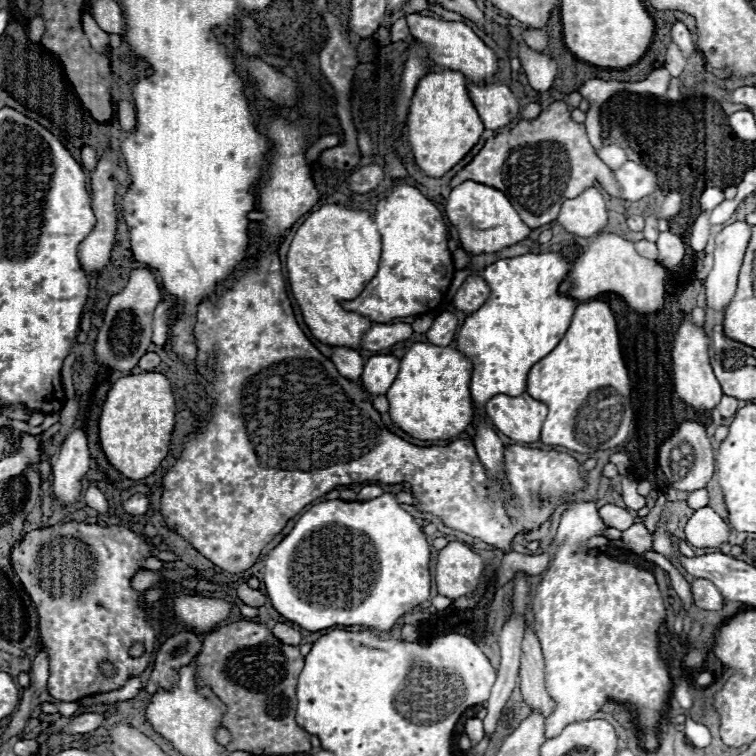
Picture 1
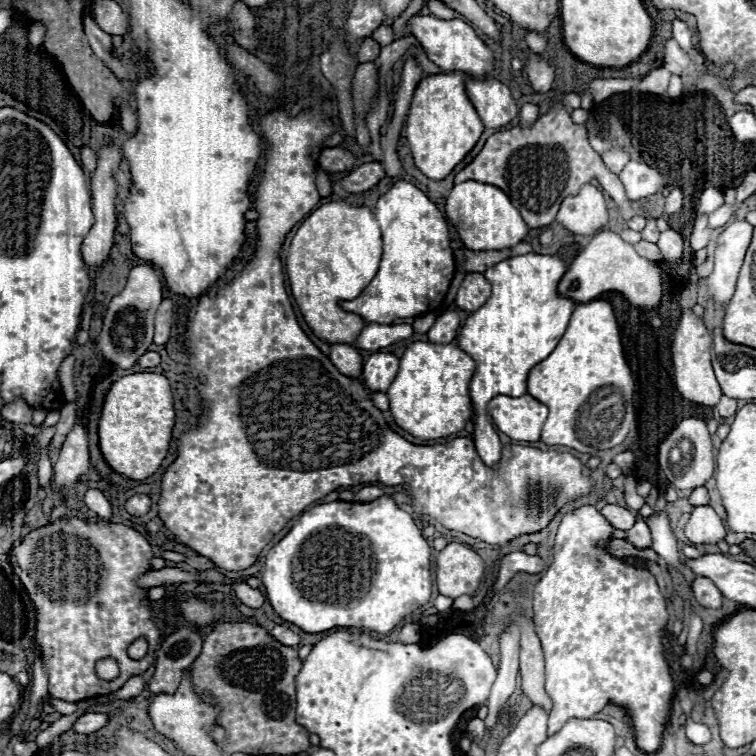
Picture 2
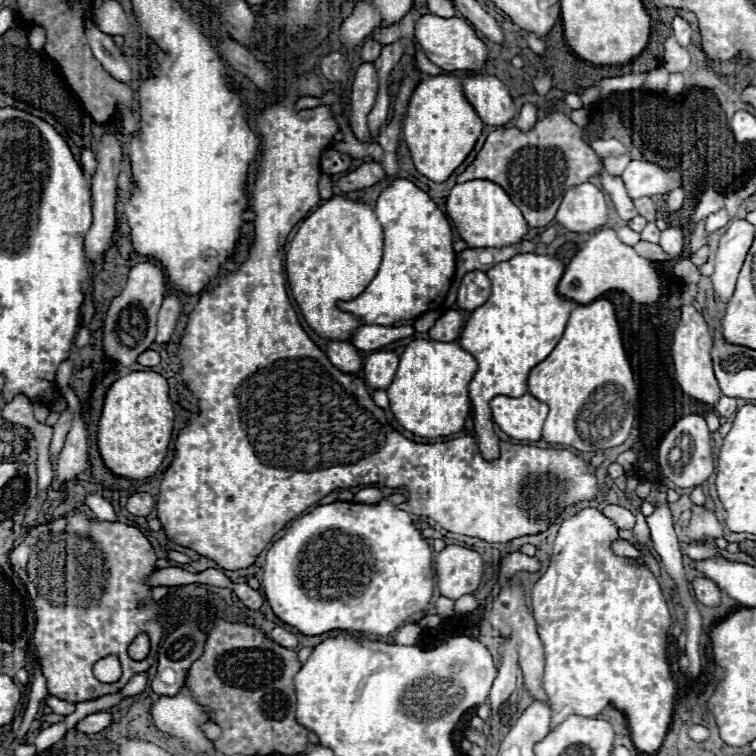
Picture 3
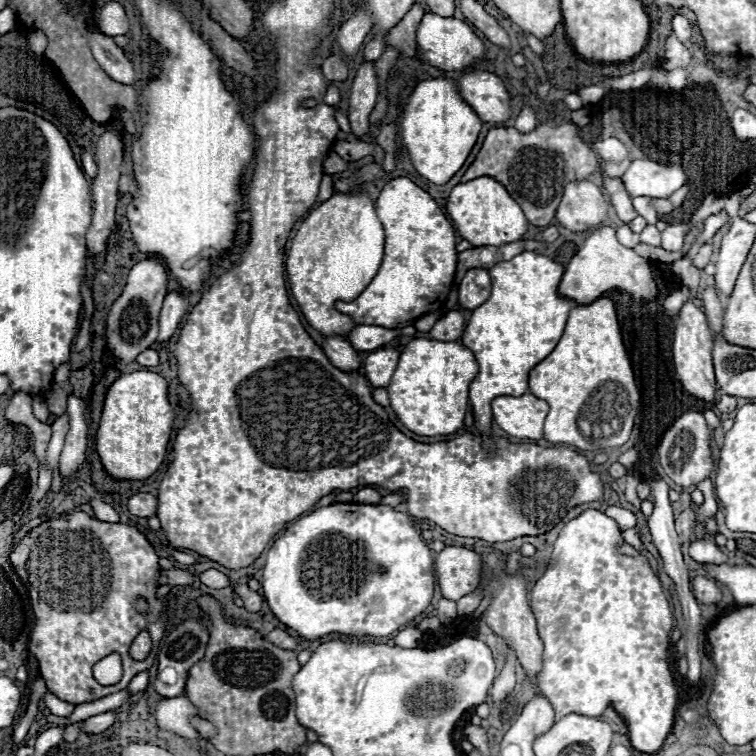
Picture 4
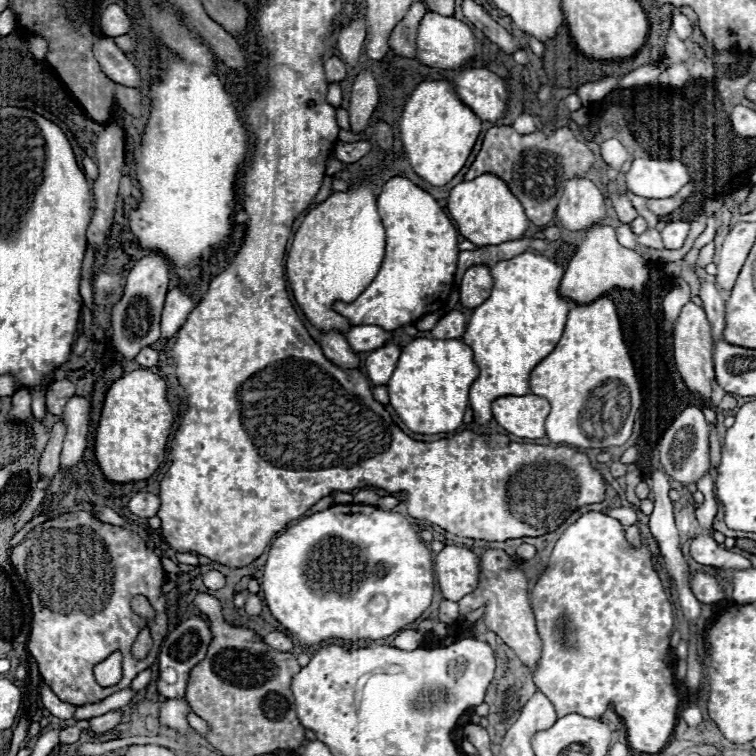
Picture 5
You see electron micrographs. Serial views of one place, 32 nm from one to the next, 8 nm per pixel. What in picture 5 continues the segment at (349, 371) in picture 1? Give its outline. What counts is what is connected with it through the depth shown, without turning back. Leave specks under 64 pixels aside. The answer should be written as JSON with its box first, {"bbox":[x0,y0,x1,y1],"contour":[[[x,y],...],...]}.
{"bbox":[320,330,358,368],"contour":[[[336,330],[330,332],[322,332],[320,336],[320,346],[326,354],[326,358],[330,358],[336,366],[344,366],[344,368],[354,368],[358,366],[358,358],[356,354],[350,350],[348,342],[344,340],[344,336]]]}

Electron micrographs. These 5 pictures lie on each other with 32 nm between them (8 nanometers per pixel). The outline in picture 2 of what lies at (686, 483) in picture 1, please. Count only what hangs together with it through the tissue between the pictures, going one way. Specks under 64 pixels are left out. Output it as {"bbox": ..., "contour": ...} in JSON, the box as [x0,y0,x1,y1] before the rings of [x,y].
{"bbox":[658,418,714,488],"contour":[[[684,418],[678,422],[678,426],[666,436],[666,440],[660,444],[658,450],[658,462],[666,478],[676,488],[698,488],[704,486],[712,472],[714,472],[714,458],[712,458],[712,442],[706,428],[706,422],[702,418]]]}

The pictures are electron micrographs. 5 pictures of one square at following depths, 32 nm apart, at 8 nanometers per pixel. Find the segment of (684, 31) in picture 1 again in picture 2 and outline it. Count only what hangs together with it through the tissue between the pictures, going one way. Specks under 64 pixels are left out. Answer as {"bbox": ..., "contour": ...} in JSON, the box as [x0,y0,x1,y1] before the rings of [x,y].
{"bbox":[672,18,692,50],"contour":[[[676,18],[676,20],[674,20],[674,30],[672,30],[672,36],[676,38],[676,42],[678,42],[684,50],[692,48],[692,42],[690,42],[692,32],[690,32],[690,28],[686,26],[686,22],[684,22],[684,20],[680,20],[680,18]]]}

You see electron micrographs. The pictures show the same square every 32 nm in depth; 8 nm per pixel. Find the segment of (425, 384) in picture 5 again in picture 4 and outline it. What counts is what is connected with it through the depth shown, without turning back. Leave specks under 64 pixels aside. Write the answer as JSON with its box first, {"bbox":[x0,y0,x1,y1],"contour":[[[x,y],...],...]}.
{"bbox":[386,338,478,436],"contour":[[[416,338],[400,354],[398,368],[386,386],[390,394],[390,406],[398,420],[420,436],[450,434],[462,428],[464,414],[468,410],[468,386],[478,374],[474,354],[460,342],[440,342]]]}

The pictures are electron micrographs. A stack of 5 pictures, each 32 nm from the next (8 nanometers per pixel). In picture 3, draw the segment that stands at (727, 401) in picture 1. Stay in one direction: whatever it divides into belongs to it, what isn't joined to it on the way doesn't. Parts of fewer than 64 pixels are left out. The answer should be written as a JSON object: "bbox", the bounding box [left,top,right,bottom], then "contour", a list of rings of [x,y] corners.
{"bbox":[714,396,736,416],"contour":[[[722,396],[718,400],[718,404],[714,406],[714,410],[720,414],[720,416],[730,416],[736,412],[736,398],[730,398],[730,396]]]}

